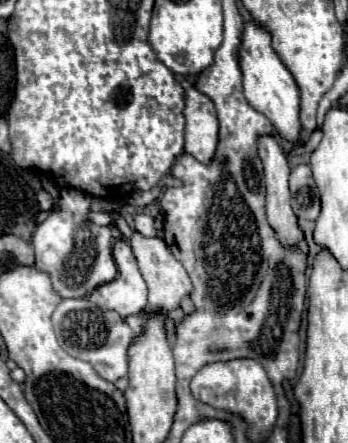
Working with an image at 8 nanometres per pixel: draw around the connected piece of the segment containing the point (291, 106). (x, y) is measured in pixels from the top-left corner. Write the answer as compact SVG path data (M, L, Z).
M248 21L242 31L242 45L240 45L240 69L244 75L244 95L248 103L266 115L274 127L274 131L288 143L296 145L302 141L302 123L300 123L300 89L292 77L292 73L286 69L286 65L280 61L280 57L274 53L270 45L270 35L264 31L258 23Z

